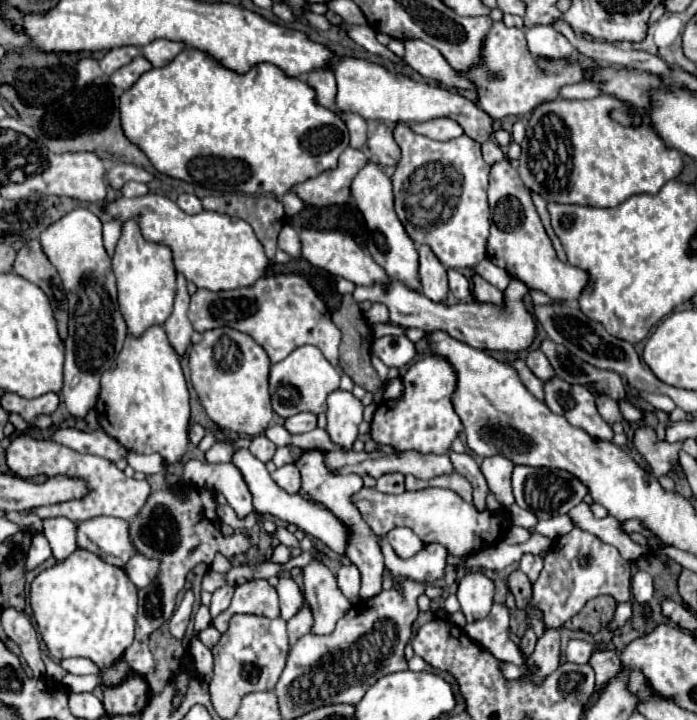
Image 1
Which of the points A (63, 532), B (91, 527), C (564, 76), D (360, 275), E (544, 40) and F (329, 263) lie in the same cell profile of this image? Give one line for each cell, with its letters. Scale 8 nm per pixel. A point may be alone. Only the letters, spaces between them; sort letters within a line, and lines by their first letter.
A
B
C
D F
E

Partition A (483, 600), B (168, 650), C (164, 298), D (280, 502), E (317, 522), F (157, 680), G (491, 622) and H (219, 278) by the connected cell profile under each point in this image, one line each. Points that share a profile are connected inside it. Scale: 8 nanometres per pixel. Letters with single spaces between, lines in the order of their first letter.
A
B F
C
D E
G
H

